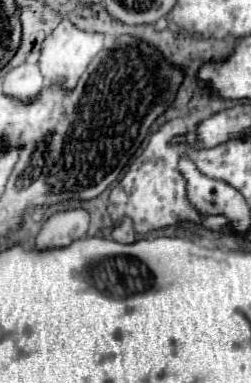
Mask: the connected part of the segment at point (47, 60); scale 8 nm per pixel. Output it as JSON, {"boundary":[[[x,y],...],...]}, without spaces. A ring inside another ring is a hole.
{"boundary":[[[62,17],[58,27],[46,37],[42,55],[40,55],[40,69],[44,69],[44,77],[48,81],[62,81],[68,89],[76,85],[80,75],[86,71],[88,63],[102,51],[104,47],[104,33],[90,33],[84,29],[78,29],[68,17]]]}

